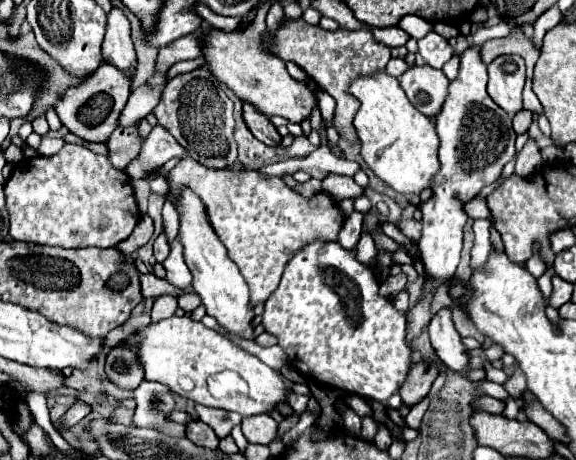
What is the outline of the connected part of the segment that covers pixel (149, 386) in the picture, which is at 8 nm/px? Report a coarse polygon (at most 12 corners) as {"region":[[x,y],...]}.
{"region":[[143,381],[135,391],[135,427],[171,423],[175,393]]}

